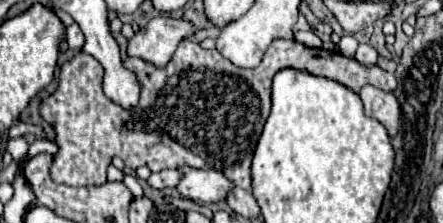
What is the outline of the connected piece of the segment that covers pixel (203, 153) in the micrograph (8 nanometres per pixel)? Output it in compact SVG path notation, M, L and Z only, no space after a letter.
M184 38L178 44L172 60L162 70L152 68L152 64L144 64L144 60L136 58L122 58L122 64L126 70L136 74L140 84L140 100L138 106L134 106L132 110L124 110L120 104L116 104L102 92L104 68L96 58L80 52L72 60L62 64L60 84L56 92L40 104L42 120L46 120L56 134L54 144L58 146L58 152L52 156L50 164L50 178L54 182L68 186L100 186L107 181L107 168L112 158L118 156L124 160L126 168L132 170L136 170L138 166L148 166L152 172L184 166L200 170L218 170L228 180L232 180L234 186L250 190L250 162L254 156L256 142L266 124L266 118L270 116L270 88L276 72L284 68L306 70L314 76L336 80L354 92L360 92L360 88L366 84L372 84L384 92L394 92L396 88L394 74L382 70L380 66L364 66L354 58L346 58L338 52L328 52L322 48L308 48L296 40L274 40L262 58L262 64L252 70L236 68L234 64L228 64L228 60L220 56L220 52L204 50L198 42L192 42L188 38Z

